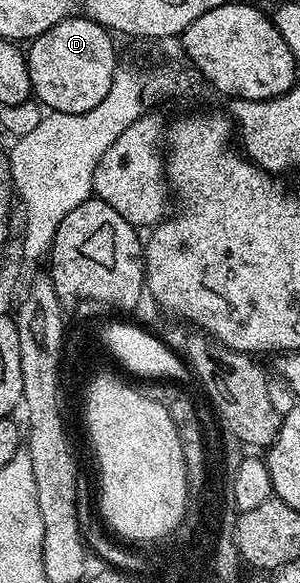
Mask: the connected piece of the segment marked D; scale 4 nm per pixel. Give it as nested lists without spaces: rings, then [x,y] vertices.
[[[74,17],[59,21],[59,25],[32,40],[27,47],[27,58],[35,99],[45,109],[59,113],[87,113],[87,109],[95,109],[107,97],[119,66],[112,38],[94,19]]]

